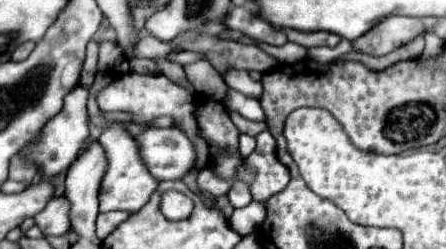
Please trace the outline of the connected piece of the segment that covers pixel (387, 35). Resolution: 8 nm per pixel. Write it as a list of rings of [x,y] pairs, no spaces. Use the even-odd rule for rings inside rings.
[[[389,16],[387,20],[379,22],[373,30],[369,30],[365,36],[357,38],[353,46],[359,52],[367,52],[373,56],[383,56],[399,48],[401,44],[407,44],[407,40],[413,40],[415,36],[421,36],[425,32],[425,26],[421,18],[409,18],[409,16]]]

